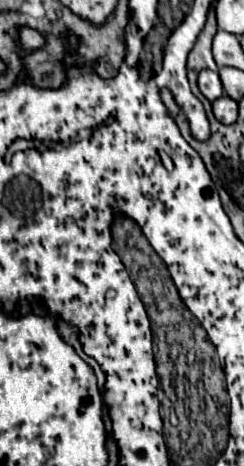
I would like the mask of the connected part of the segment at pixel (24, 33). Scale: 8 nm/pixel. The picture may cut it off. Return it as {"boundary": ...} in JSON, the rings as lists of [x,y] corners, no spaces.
{"boundary":[[[27,27],[21,29],[21,31],[19,31],[19,39],[21,39],[21,47],[23,47],[25,51],[43,47],[43,37],[41,37],[37,31],[33,31],[33,29],[27,29]]]}

